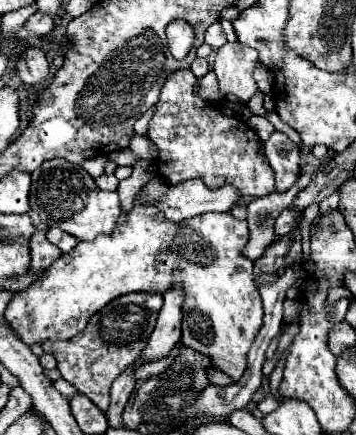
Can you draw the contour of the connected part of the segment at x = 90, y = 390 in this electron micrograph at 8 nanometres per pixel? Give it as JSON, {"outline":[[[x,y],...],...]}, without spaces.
{"outline":[[[126,293],[118,299],[110,301],[102,311],[98,311],[84,331],[74,335],[74,339],[68,341],[50,341],[44,343],[44,351],[50,353],[56,359],[56,369],[60,375],[72,383],[82,395],[86,395],[90,401],[98,405],[106,413],[110,405],[110,385],[112,381],[132,363],[140,357],[142,349],[146,347],[154,323],[158,317],[158,311],[162,307],[162,295],[160,293]]]}

